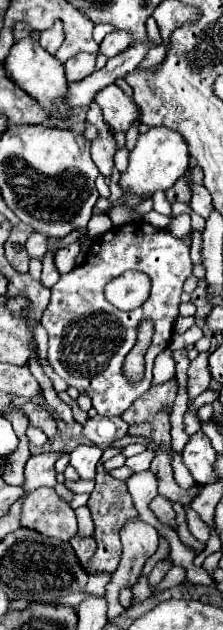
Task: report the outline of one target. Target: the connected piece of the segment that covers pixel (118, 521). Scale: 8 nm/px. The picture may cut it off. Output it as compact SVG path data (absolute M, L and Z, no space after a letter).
M104 461L98 465L98 475L96 475L96 487L90 493L88 499L88 509L92 511L92 519L96 525L96 533L94 539L98 543L98 551L92 557L92 569L94 571L108 571L114 573L118 563L120 563L120 555L122 555L122 543L120 543L120 529L128 523L128 519L136 519L138 511L134 509L132 497L126 489L124 481L114 479L106 469L104 469Z

